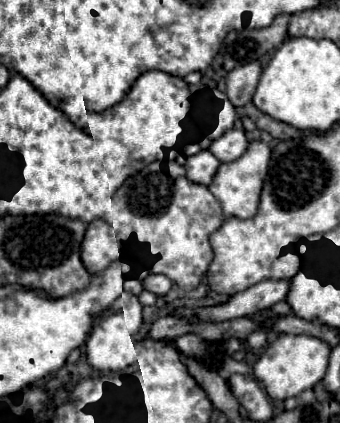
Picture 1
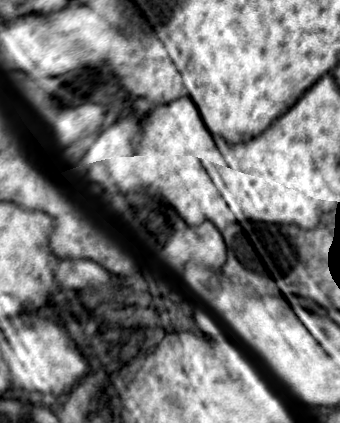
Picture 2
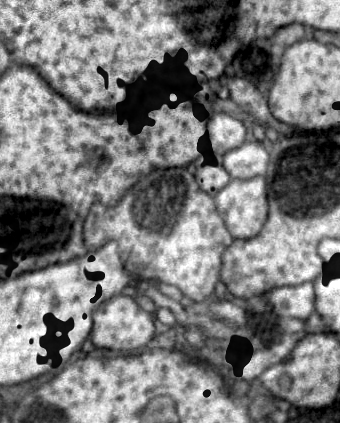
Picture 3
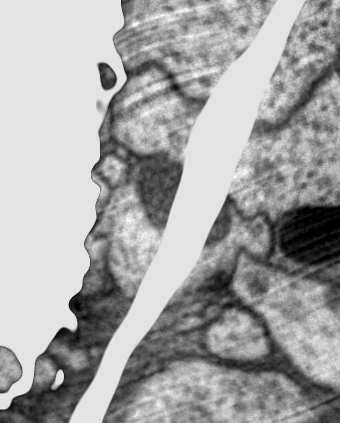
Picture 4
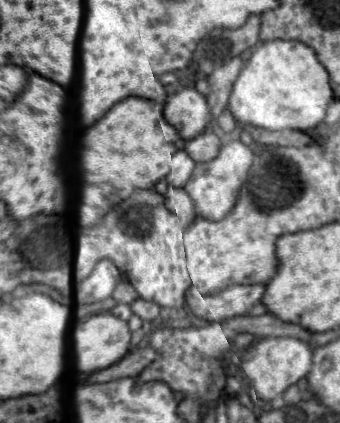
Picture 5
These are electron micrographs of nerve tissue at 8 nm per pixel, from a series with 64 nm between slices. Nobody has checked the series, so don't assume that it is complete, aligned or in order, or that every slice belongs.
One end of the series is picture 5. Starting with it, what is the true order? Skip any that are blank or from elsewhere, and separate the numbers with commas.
5, 1, 2, 4, 3

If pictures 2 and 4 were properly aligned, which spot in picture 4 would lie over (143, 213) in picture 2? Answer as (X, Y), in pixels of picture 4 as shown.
(166, 179)

